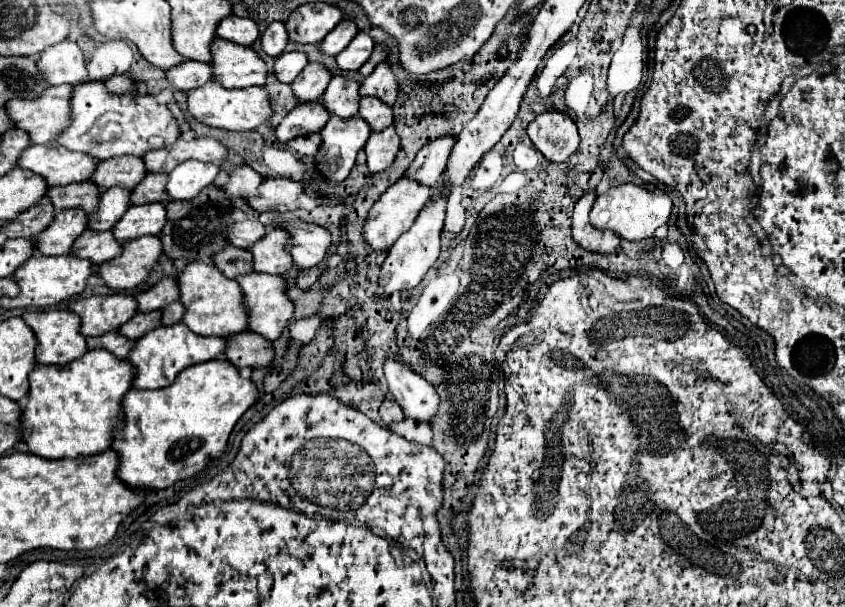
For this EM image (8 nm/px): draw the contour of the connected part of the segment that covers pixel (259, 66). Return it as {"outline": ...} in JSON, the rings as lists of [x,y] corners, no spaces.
{"outline":[[[215,38],[213,46],[213,76],[225,88],[265,86],[267,64],[251,46],[239,46],[223,38]]]}

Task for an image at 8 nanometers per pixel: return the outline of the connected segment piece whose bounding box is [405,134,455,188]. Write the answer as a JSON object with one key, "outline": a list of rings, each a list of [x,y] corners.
{"outline":[[[443,134],[443,138],[423,146],[419,154],[415,156],[413,164],[405,172],[405,176],[425,184],[425,186],[437,186],[441,182],[443,166],[447,166],[447,158],[451,154],[451,146],[455,146],[453,134]]]}

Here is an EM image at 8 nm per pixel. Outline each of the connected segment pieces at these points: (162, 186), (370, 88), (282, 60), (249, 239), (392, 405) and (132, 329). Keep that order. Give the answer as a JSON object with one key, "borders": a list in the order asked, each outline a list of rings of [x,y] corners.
{"borders":[[[[149,172],[147,178],[133,190],[131,202],[133,204],[149,204],[149,202],[167,202],[167,174],[153,174]]],[[[389,60],[381,62],[375,68],[375,72],[363,80],[359,92],[361,92],[361,96],[377,96],[383,102],[387,102],[389,106],[395,104],[399,86],[397,86],[397,78],[395,78],[395,72],[393,72]]],[[[293,50],[293,52],[281,54],[277,58],[273,70],[275,70],[277,80],[291,84],[295,80],[295,76],[305,68],[305,64],[307,64],[307,54],[299,52],[299,50]]],[[[257,220],[235,222],[233,226],[227,228],[227,238],[237,248],[251,248],[265,234],[267,234],[267,228]]],[[[383,400],[381,408],[379,408],[379,416],[381,416],[385,426],[403,420],[403,412],[401,412],[401,408],[399,408],[399,404],[395,400]]],[[[155,310],[155,312],[139,312],[125,326],[121,326],[119,332],[125,334],[127,338],[131,338],[131,340],[137,340],[143,334],[155,330],[157,326],[161,326],[161,310]]]]}

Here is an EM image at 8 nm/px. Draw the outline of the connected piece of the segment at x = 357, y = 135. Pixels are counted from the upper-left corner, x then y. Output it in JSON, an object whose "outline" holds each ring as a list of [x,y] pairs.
{"outline":[[[329,118],[321,130],[323,142],[315,156],[317,168],[323,176],[341,182],[349,176],[357,152],[365,146],[371,128],[363,118]]]}

